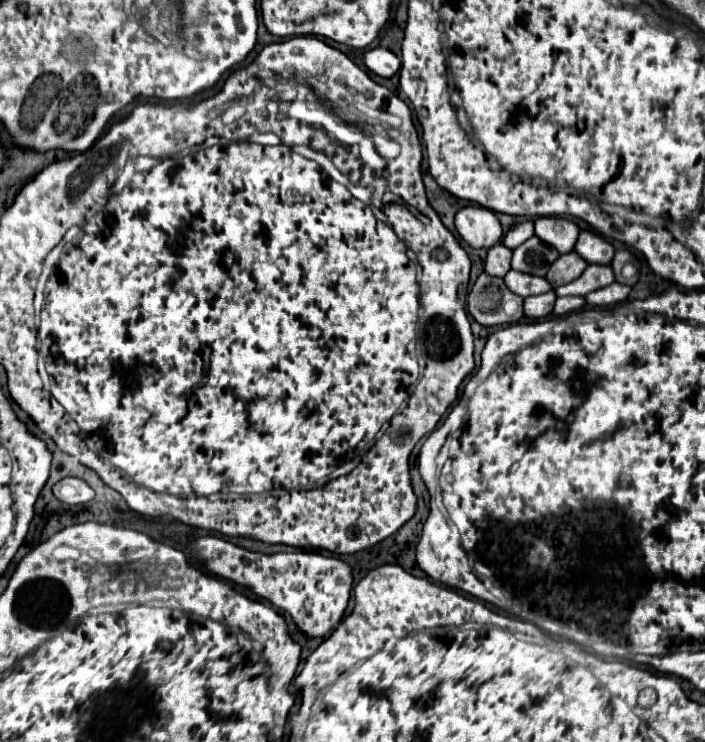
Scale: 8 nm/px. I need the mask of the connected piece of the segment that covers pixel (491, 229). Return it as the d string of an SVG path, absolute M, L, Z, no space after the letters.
M481 205L459 209L459 213L455 215L455 227L471 247L491 247L503 237L499 217L493 211L483 209Z

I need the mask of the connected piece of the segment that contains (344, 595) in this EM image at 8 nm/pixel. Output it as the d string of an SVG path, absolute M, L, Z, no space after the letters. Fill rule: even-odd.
M221 537L195 539L193 553L211 573L249 587L255 595L287 611L297 627L311 637L323 637L335 629L349 607L353 571L337 557L327 557L321 553L251 553Z

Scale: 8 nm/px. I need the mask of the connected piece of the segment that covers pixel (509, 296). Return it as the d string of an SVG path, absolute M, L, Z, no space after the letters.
M481 273L467 297L467 309L485 327L515 323L523 317L523 297L511 293L501 277Z

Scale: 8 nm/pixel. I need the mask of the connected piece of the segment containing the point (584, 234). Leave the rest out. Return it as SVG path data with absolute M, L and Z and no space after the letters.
M593 229L581 231L575 251L587 261L587 263L597 263L597 265L609 265L611 257L615 255L613 245L599 233L593 233Z

